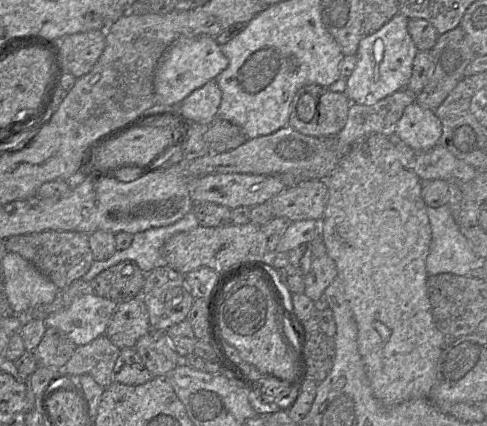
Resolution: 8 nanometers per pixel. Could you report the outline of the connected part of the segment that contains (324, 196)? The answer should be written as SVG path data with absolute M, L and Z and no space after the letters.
M304 180L286 187L269 200L274 217L286 217L292 222L321 221L328 200L328 188L323 180Z

